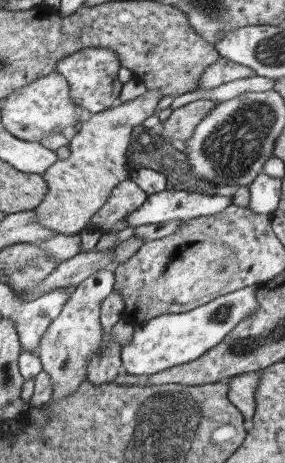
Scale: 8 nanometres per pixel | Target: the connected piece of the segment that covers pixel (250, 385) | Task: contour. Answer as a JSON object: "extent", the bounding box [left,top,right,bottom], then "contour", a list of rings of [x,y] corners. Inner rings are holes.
{"extent":[225,369,261,426],"contour":[[[261,369],[225,379],[228,385],[227,399],[239,410],[246,426],[254,415],[254,391],[260,373]]]}

